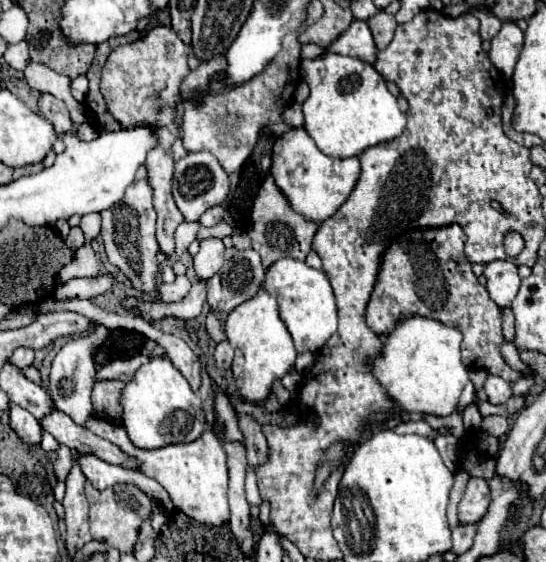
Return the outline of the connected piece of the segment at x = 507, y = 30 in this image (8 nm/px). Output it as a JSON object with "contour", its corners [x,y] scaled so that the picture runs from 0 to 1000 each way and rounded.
{"contour":[[[934,37],[923,41],[916,59],[901,69],[901,84],[894,94],[897,109],[927,137],[938,137],[938,130],[941,130],[941,116],[956,91],[956,77],[960,77],[960,59],[952,55],[952,48],[945,41],[934,41]]]}

